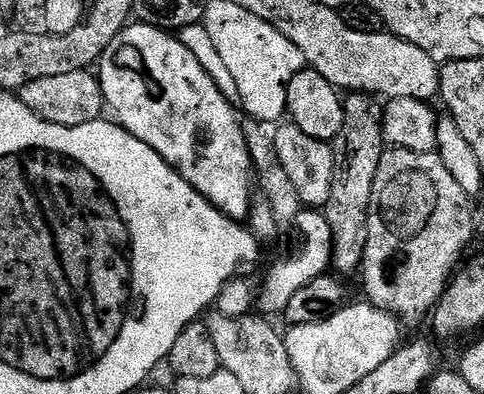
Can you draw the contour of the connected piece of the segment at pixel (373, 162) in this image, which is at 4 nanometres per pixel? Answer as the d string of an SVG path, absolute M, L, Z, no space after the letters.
M353 92L344 99L343 128L331 145L335 156L335 172L331 180L331 196L323 213L331 224L333 241L332 269L338 275L356 275L367 252L367 216L371 208L371 192L375 188L375 175L379 172L379 160L387 149L385 133L381 127L382 107L370 95Z

